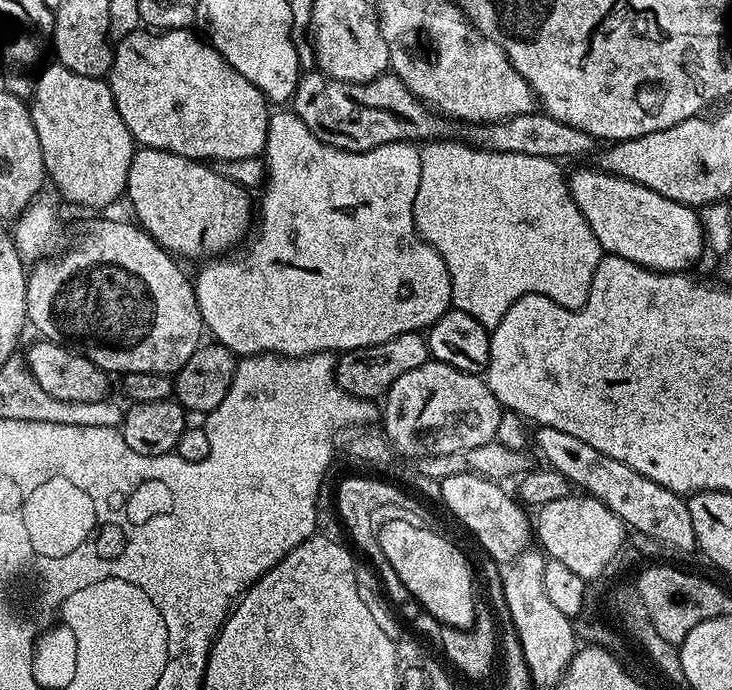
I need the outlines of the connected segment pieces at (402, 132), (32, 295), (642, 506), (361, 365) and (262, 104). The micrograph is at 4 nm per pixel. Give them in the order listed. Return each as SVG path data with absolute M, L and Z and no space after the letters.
M319 70L305 71L290 104L318 139L351 152L374 150L399 140L424 142L445 135L445 117L434 115L433 109L422 103L394 74L379 76L365 84L351 84L325 76Z
M96 220L81 234L73 248L66 249L61 256L41 259L33 267L37 268L28 272L28 324L36 327L43 339L55 340L89 356L103 372L175 374L190 362L190 354L194 354L202 343L200 335L206 332L198 310L196 290L190 276L176 265L177 257L161 248L139 223L131 223Z
M537 427L536 448L547 467L558 470L567 478L569 485L576 484L581 493L592 496L603 502L616 517L632 532L648 534L658 542L676 548L677 553L693 551L696 548L694 522L690 522L688 501L679 492L672 492L666 486L658 486L658 482L650 482L646 474L638 474L638 470L630 470L626 462L618 462L618 458L610 458L582 438L574 438L574 434L566 434L563 430Z
M421 333L398 334L390 338L390 342L355 348L343 353L336 362L336 381L338 386L342 386L342 390L346 390L346 394L356 396L360 400L375 401L383 397L392 384L402 378L402 374L418 370L418 366L428 363L429 359L428 342Z
M187 28L137 30L119 40L106 83L133 141L145 148L215 162L260 156L268 141L269 101L203 35Z

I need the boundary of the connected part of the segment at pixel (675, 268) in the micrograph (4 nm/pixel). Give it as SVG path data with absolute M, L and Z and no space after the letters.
M597 167L580 168L576 173L567 177L568 189L572 192L572 200L578 206L578 210L582 214L582 218L586 218L586 222L590 226L590 230L594 230L594 238L598 238L601 249L609 256L617 256L618 258L626 258L635 264L641 264L643 268L653 268L656 272L681 272L688 270L692 263L699 258L700 255L705 255L706 245L704 243L704 227L700 225L700 217L695 207L687 204L679 204L670 198L662 198L662 194L658 194L654 190L650 190L646 186L642 186L638 182L630 182L621 176L611 176L609 172L601 172Z

